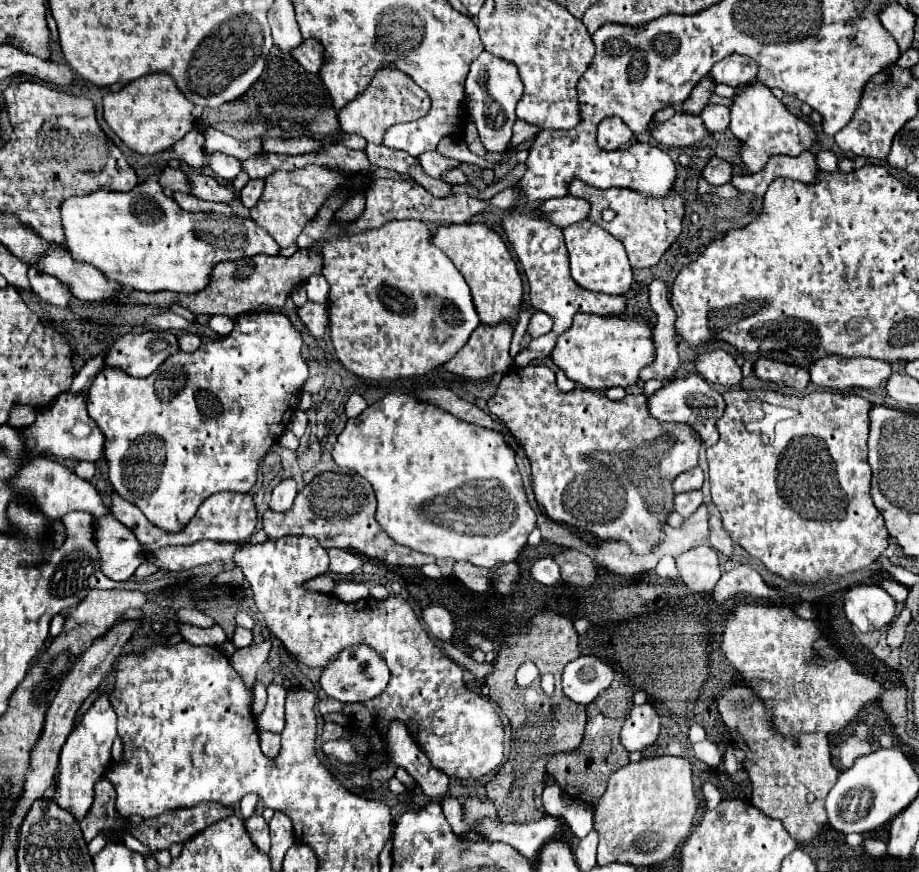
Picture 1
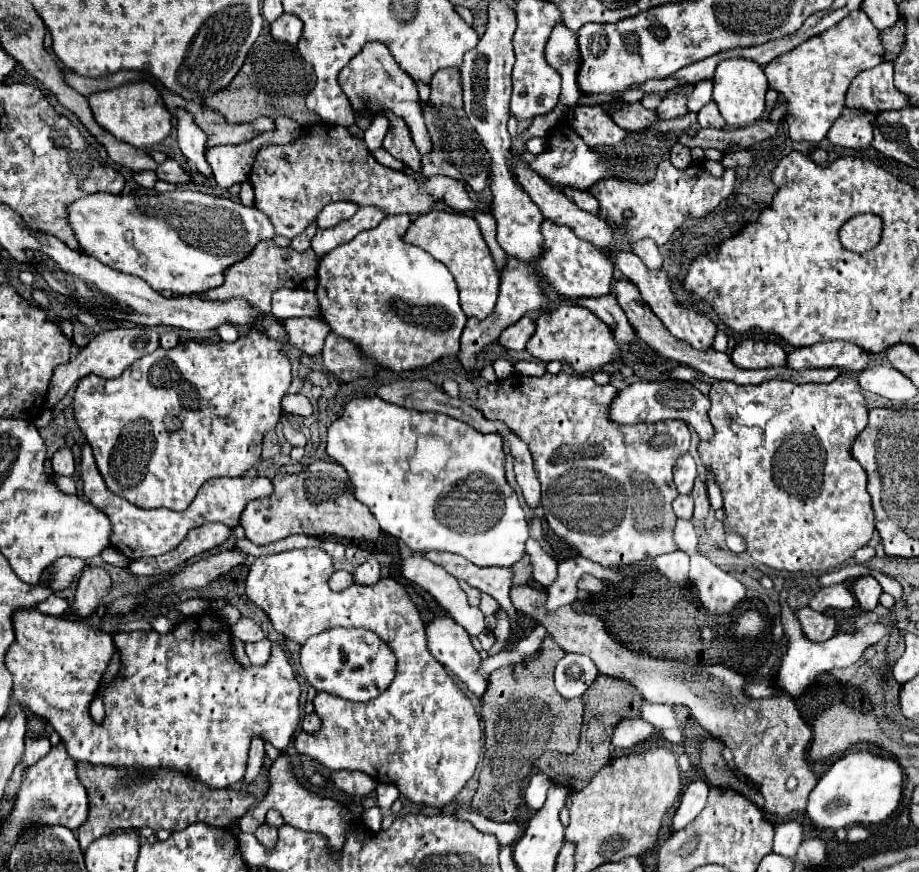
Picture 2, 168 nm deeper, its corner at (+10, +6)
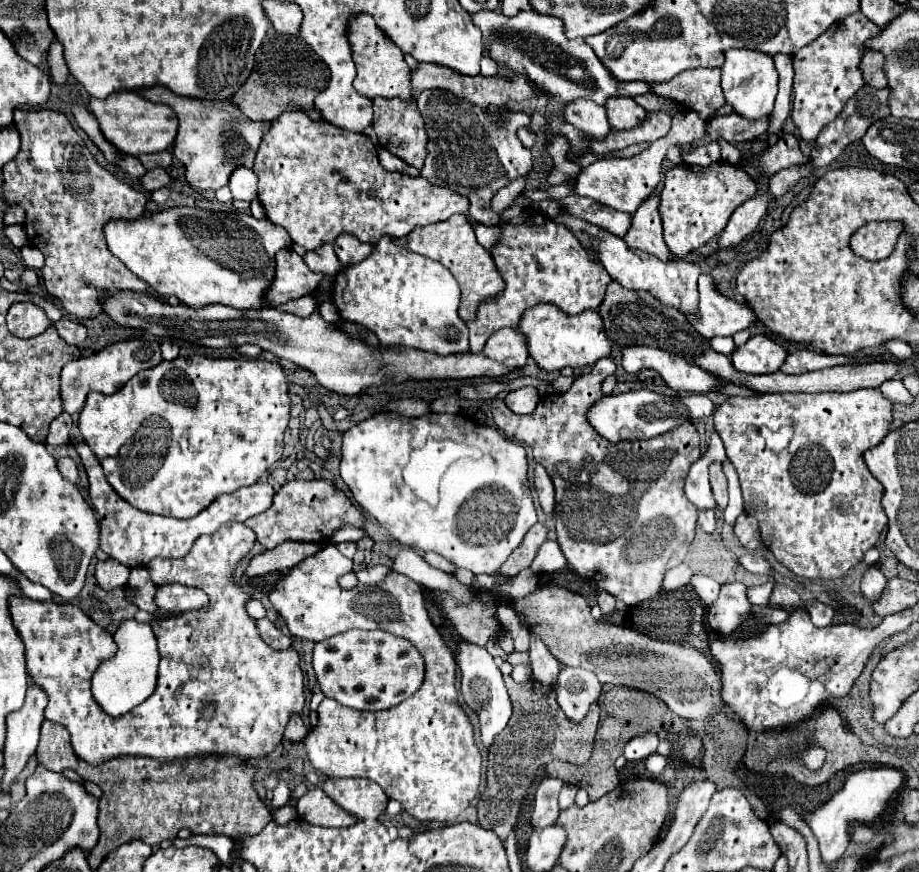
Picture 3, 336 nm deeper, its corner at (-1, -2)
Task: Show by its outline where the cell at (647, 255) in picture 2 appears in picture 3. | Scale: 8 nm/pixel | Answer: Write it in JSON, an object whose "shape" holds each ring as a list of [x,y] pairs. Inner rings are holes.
{"shape":[[[651,195],[633,213],[631,229],[625,235],[625,243],[639,251],[647,251],[661,261],[669,261],[669,249],[663,241],[663,227],[659,217],[659,197]]]}

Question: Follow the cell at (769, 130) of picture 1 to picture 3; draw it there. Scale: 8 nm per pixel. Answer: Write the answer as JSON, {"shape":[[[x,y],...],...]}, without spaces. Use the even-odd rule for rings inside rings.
{"shape":[[[729,49],[725,51],[725,63],[721,67],[721,87],[725,99],[733,109],[747,119],[761,119],[773,111],[777,95],[777,71],[771,55],[751,49]]]}

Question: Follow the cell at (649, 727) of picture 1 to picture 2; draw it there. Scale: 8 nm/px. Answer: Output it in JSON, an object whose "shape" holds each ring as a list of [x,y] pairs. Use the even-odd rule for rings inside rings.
{"shape":[[[642,717],[622,719],[612,733],[612,747],[616,747],[616,749],[632,747],[640,741],[646,741],[652,733],[654,733],[654,725],[650,725]]]}

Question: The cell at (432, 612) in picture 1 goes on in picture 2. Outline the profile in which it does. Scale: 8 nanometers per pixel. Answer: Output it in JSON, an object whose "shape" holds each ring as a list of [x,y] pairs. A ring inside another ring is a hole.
{"shape":[[[434,617],[426,625],[426,637],[432,655],[458,679],[462,679],[470,691],[482,697],[488,683],[474,673],[482,659],[472,647],[464,627],[460,627],[452,617]]]}

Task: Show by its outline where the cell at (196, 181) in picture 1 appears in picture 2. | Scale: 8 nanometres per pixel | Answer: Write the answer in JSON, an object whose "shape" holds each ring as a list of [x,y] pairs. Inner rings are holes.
{"shape":[[[166,159],[162,165],[158,165],[156,175],[158,175],[158,179],[162,179],[166,183],[180,185],[180,187],[186,187],[186,185],[192,183],[190,173],[186,173],[174,159]]]}

